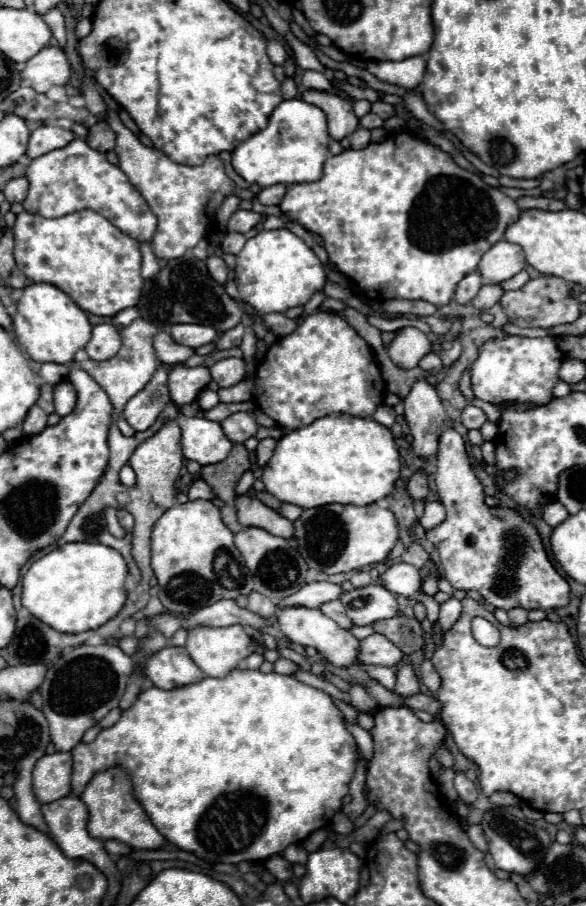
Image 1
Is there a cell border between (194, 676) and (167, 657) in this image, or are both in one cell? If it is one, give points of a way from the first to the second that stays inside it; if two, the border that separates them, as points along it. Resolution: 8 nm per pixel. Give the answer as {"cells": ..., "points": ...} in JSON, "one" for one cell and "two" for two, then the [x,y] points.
{"cells":"one","points":[[174,656],[169,651]]}

